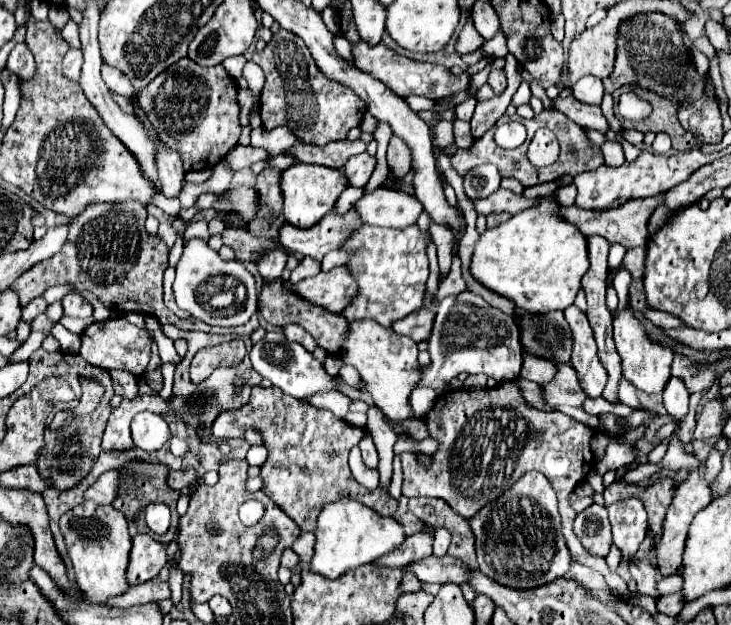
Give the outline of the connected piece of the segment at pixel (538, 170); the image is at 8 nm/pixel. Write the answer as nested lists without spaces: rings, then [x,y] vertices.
[[[543,111],[541,115],[535,115],[531,119],[531,135],[541,129],[541,127],[549,127],[553,129],[553,133],[557,135],[559,139],[559,145],[561,145],[561,155],[559,159],[549,165],[549,167],[535,167],[535,165],[527,165],[527,187],[531,185],[539,185],[539,183],[545,183],[545,181],[555,181],[559,179],[561,175],[569,173],[569,175],[579,175],[587,169],[597,169],[601,163],[603,163],[603,155],[597,147],[593,147],[585,135],[585,131],[575,123],[571,121],[569,117],[565,117],[561,111]]]

